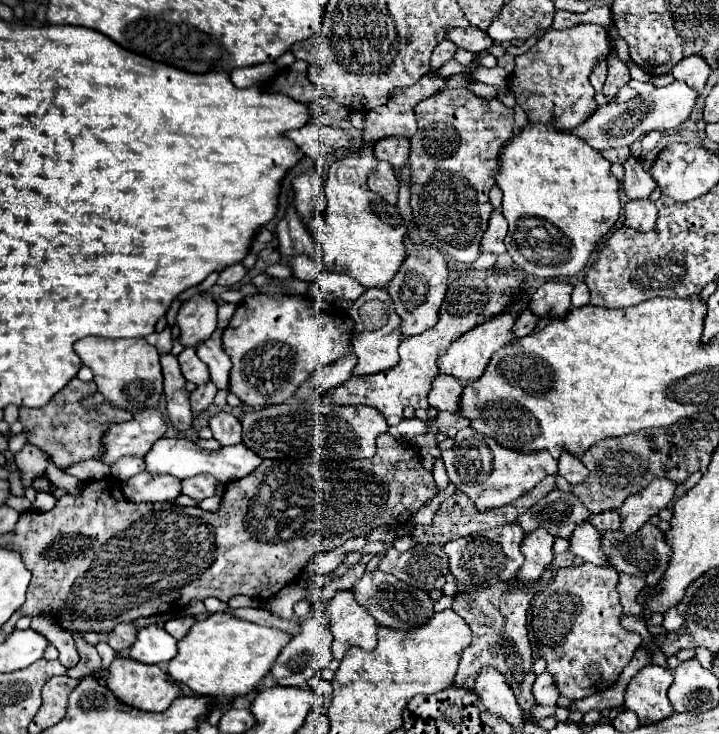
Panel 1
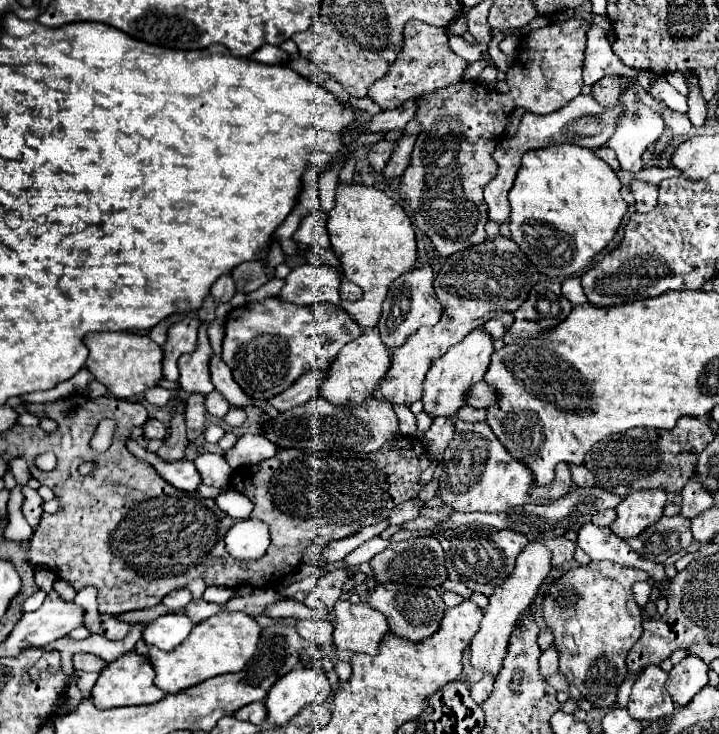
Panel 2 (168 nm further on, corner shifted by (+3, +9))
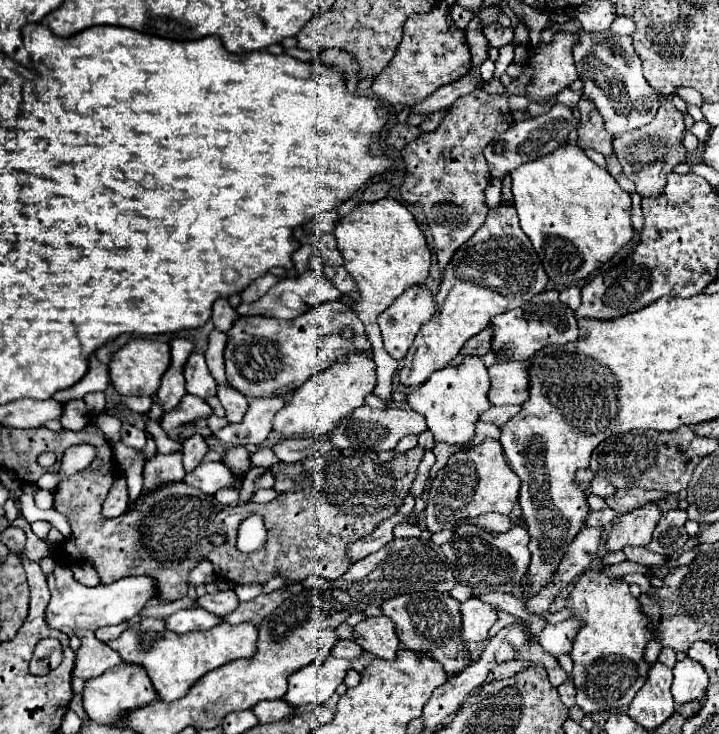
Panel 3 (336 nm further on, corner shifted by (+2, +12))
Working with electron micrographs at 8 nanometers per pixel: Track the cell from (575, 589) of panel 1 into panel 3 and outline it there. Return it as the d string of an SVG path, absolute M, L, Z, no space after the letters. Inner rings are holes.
M604 566L590 568L574 584L566 608L574 618L584 622L570 652L574 660L572 680L576 684L576 704L584 714L628 708L646 682L650 666L644 662L642 652L652 640L648 618L640 612L640 604L630 594L628 582L604 572Z

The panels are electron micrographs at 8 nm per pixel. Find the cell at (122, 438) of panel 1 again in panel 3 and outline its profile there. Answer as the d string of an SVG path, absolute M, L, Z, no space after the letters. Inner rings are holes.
M186 394L176 408L172 408L172 410L162 414L160 428L162 430L174 430L174 428L178 428L182 424L188 424L192 420L208 418L210 414L212 414L212 408L202 398Z

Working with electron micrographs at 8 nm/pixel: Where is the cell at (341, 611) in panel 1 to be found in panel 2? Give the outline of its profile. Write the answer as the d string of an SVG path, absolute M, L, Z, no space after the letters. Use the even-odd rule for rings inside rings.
M339 599L335 603L335 615L333 643L337 649L377 655L379 643L389 633L387 619L379 611L373 611L367 603Z

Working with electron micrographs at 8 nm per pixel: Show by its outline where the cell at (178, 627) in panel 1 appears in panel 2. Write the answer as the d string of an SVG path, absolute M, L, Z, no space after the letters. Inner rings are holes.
M193 599L187 607L185 607L185 613L187 617L193 621L193 623L201 623L205 619L209 619L211 615L217 615L221 611L221 605L217 603L209 603L205 599Z

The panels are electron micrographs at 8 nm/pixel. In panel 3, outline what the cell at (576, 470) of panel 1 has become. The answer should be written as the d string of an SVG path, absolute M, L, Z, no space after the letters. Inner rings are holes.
M596 476L596 478L590 482L590 492L596 494L596 496L606 498L606 496L612 496L612 494L614 494L614 486L612 486L606 478Z

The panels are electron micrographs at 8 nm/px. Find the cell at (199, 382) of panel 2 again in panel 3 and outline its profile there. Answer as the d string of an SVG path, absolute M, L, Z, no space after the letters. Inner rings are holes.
M192 354L184 366L184 378L186 378L186 392L194 394L198 398L208 398L216 394L216 386L214 386L214 378L208 372L206 360L202 354Z

